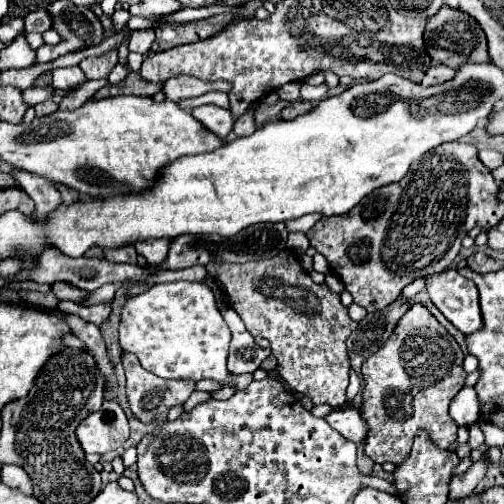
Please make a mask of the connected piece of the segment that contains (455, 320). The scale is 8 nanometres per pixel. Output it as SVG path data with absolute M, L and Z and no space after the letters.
M447 269L425 279L425 289L435 307L465 335L483 325L479 293L473 281L463 279L457 269Z

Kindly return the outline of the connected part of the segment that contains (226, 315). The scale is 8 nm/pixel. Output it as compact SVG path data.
M223 307L221 315L231 329L231 343L229 343L229 361L227 367L231 373L253 373L259 369L261 361L271 355L269 349L259 347L251 333L245 329L241 317L231 309Z

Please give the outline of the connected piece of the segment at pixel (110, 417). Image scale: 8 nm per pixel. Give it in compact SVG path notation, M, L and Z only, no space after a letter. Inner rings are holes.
M105 401L101 411L91 413L77 427L77 439L85 453L109 453L119 449L129 437L125 411L115 401Z

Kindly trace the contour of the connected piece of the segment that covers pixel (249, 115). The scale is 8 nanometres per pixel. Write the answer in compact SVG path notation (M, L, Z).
M249 109L249 111L245 111L245 113L243 113L243 117L239 117L239 119L235 121L231 135L233 135L233 137L251 135L251 133L255 131L255 119L253 119L253 115L255 115L255 109Z

